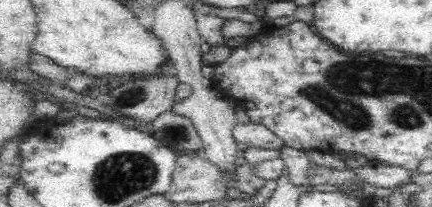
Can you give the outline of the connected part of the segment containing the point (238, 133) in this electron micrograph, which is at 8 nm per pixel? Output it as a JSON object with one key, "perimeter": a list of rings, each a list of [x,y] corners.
{"perimeter":[[[251,120],[249,124],[236,123],[232,128],[232,134],[238,143],[243,143],[248,147],[282,149],[285,144],[278,134],[258,121]]]}

